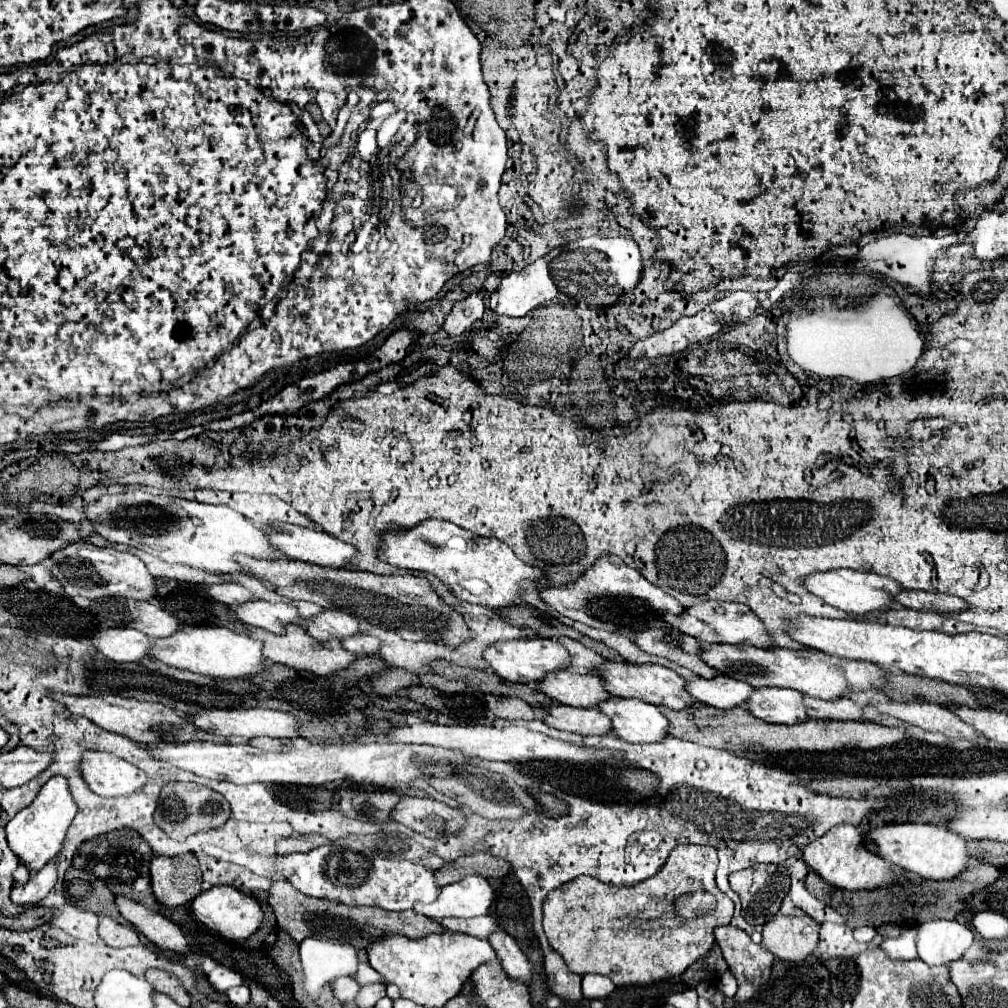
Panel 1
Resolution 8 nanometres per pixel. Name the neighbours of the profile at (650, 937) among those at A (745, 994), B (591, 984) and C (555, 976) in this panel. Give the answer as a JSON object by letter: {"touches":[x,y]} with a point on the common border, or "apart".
{"A":{"touches":[716,927]},"B":{"touches":[602,974]},"C":{"touches":[566,963]}}

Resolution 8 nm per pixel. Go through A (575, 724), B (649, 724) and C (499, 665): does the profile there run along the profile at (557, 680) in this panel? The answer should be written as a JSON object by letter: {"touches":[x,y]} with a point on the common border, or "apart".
{"A":{"touches":[575,706]},"B":{"touches":[603,700]},"C":{"touches":[550,672]}}

